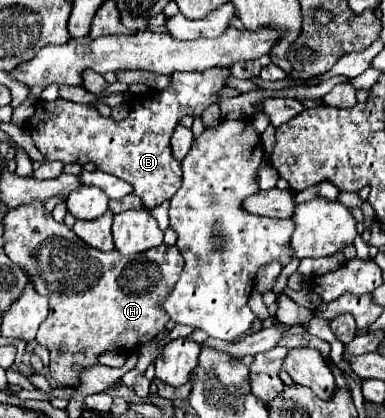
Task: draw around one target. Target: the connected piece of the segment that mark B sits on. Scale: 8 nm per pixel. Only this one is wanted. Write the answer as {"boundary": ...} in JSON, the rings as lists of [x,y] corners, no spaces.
{"boundary":[[[214,67],[210,71],[190,71],[190,73],[178,73],[172,75],[172,83],[158,93],[144,95],[136,101],[130,101],[130,115],[122,121],[114,119],[104,119],[94,105],[82,105],[82,103],[72,103],[66,99],[56,99],[52,103],[48,101],[38,101],[36,103],[36,115],[30,119],[32,127],[32,139],[38,147],[38,151],[48,157],[48,161],[62,161],[62,163],[94,163],[100,171],[110,173],[114,177],[124,179],[130,183],[136,191],[136,195],[144,201],[148,209],[158,207],[166,199],[172,199],[174,193],[178,191],[182,183],[182,169],[180,161],[174,159],[170,151],[170,137],[174,127],[178,125],[180,115],[202,115],[202,111],[216,103],[216,93],[226,85],[226,77],[230,75],[230,69]]]}

